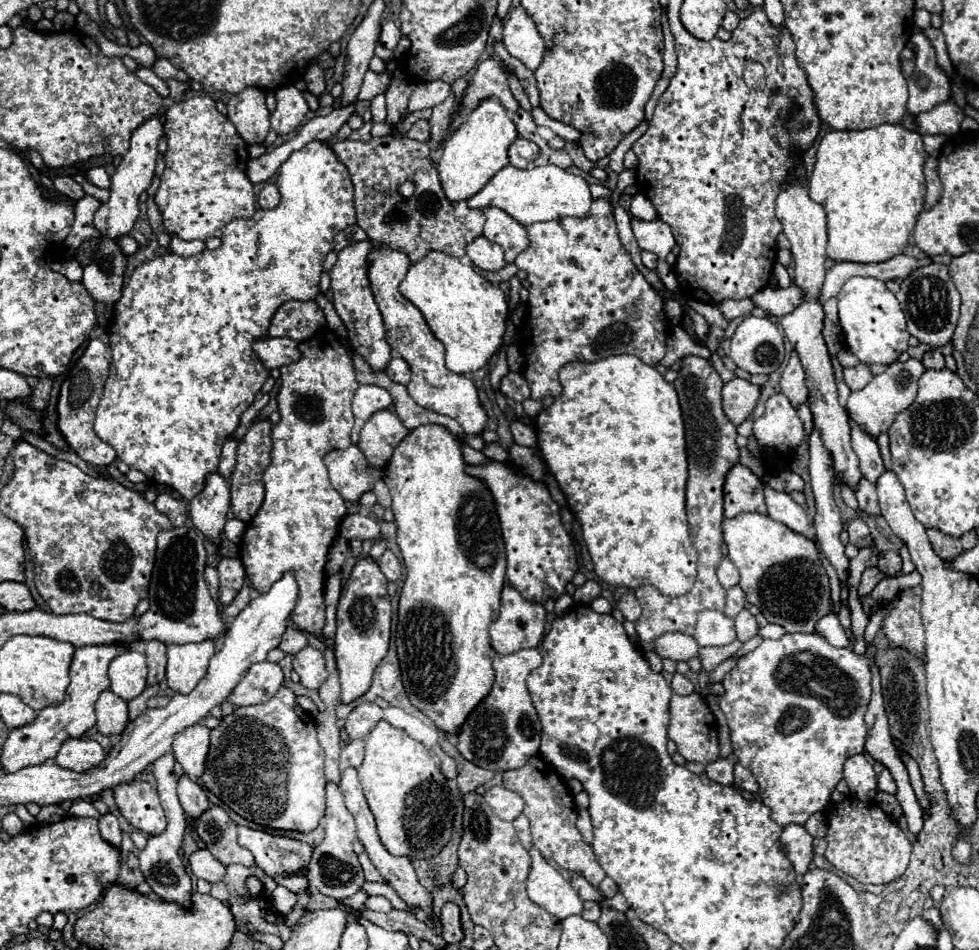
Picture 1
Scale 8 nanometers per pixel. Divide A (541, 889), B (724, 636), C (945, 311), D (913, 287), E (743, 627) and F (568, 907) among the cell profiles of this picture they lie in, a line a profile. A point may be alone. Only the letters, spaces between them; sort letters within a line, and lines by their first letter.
A F
B
C D
E

